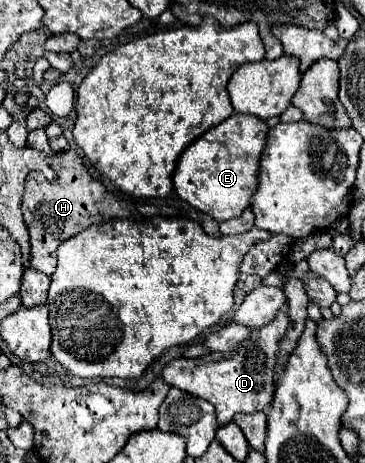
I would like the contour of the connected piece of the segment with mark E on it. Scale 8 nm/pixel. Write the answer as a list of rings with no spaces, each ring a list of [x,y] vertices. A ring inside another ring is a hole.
[[[232,113],[226,121],[218,123],[184,149],[174,171],[176,193],[216,221],[238,217],[246,207],[250,207],[250,199],[258,189],[260,157],[266,147],[268,131],[266,121],[252,115]],[[222,147],[226,153],[220,153]]]

